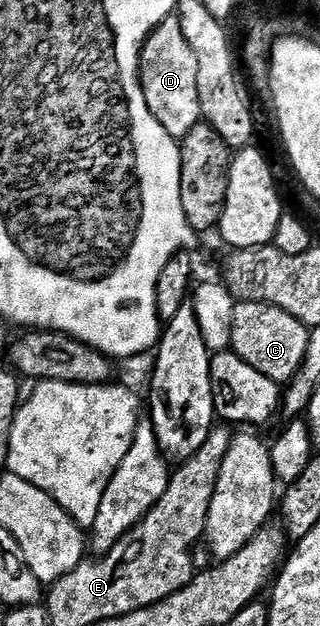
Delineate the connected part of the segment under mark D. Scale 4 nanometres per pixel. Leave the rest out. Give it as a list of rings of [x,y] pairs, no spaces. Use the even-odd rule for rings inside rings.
[[[169,16],[144,41],[140,52],[140,86],[158,125],[166,128],[169,136],[177,140],[187,138],[202,122],[198,68],[199,60],[183,36],[178,17]]]

